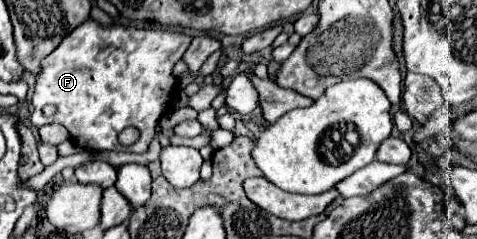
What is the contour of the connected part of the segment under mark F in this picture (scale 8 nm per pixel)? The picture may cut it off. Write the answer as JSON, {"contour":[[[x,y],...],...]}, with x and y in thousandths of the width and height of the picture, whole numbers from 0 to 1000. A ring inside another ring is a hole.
{"contour":[[[182,79],[182,96],[170,96],[132,180],[90,247],[86,305],[78,322],[73,389],[69,389],[69,448],[65,515],[73,531],[86,531],[94,515],[124,515],[140,531],[153,598],[182,623],[182,632],[275,632],[275,640],[308,640],[312,598],[325,565],[325,515],[329,498],[363,439],[371,331],[358,314],[363,272],[384,238],[400,180],[396,146],[384,146],[375,130],[354,121],[283,121],[283,113],[258,113],[237,105],[229,121],[208,113],[195,79]],[[111,448],[115,464],[107,481],[94,481],[90,456]],[[262,531],[287,531],[296,548],[296,573],[283,607],[254,607],[245,565]]]}

